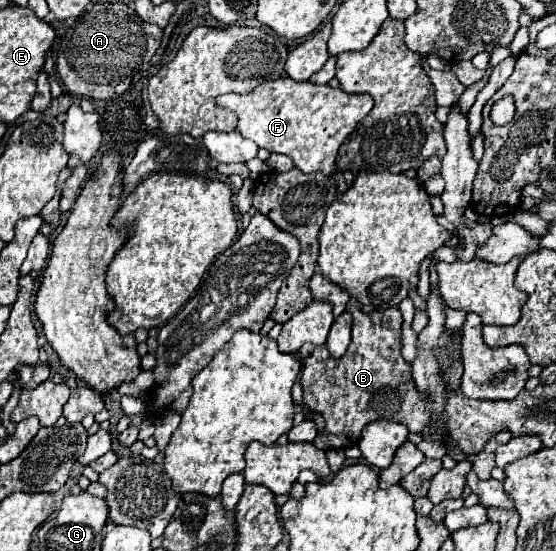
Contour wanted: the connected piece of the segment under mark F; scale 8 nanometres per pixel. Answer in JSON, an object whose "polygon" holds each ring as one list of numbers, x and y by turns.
{"polygon":[[279,77,275,81,265,81,247,95,219,95,217,105,237,115,237,131,255,141,257,147,265,147,269,153,289,155,303,173,321,171,323,175,331,175,337,169,335,159,341,143,371,111,373,99,365,93,355,95,329,85,299,83,291,77]]}

